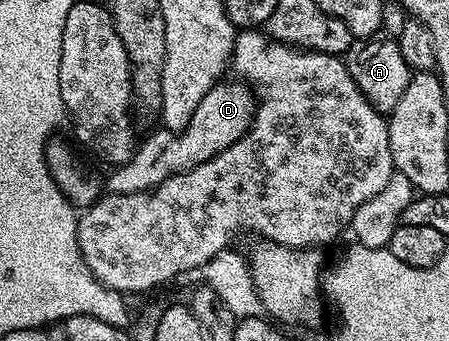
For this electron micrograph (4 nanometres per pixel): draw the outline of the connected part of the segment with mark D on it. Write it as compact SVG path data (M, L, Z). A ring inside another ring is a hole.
M219 82L195 106L195 114L187 122L187 126L181 132L172 132L164 126L158 127L158 132L153 132L145 141L136 145L133 157L126 164L116 165L109 176L108 191L112 194L135 194L136 192L149 192L152 188L158 188L167 178L171 178L180 172L191 170L203 162L207 162L213 156L219 155L224 148L230 148L243 134L253 126L253 115L257 112L257 100L249 91L250 85L245 82L237 84L225 84Z

